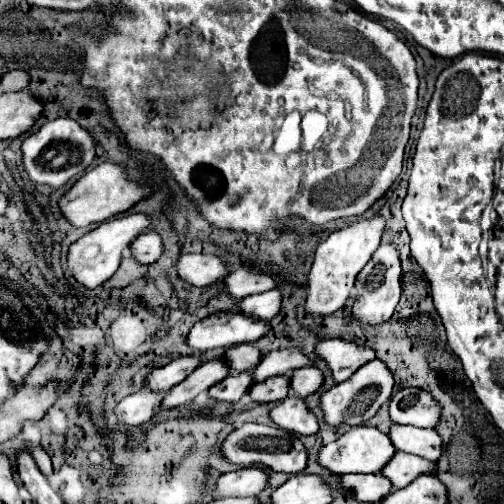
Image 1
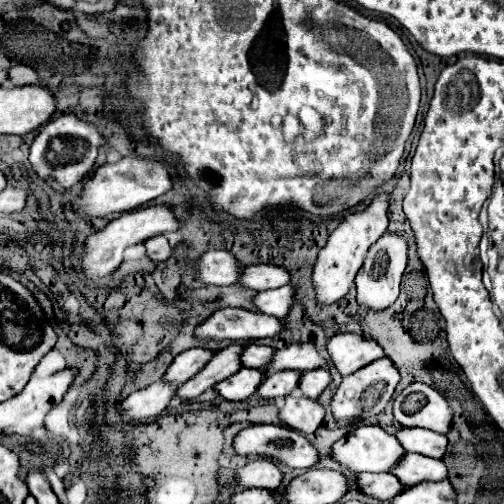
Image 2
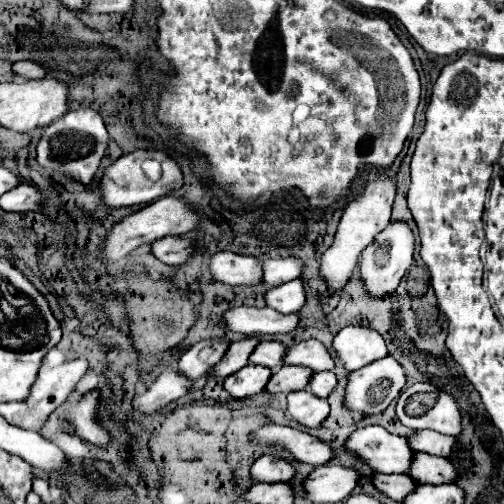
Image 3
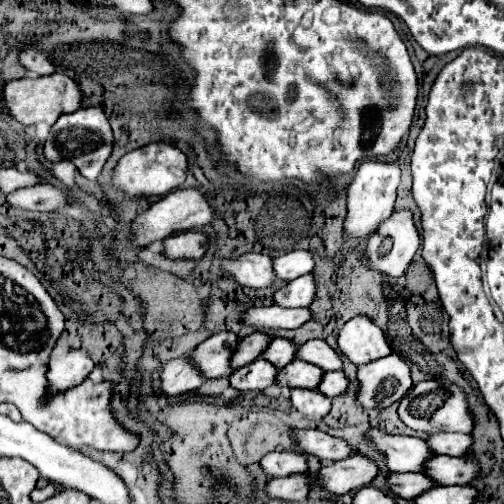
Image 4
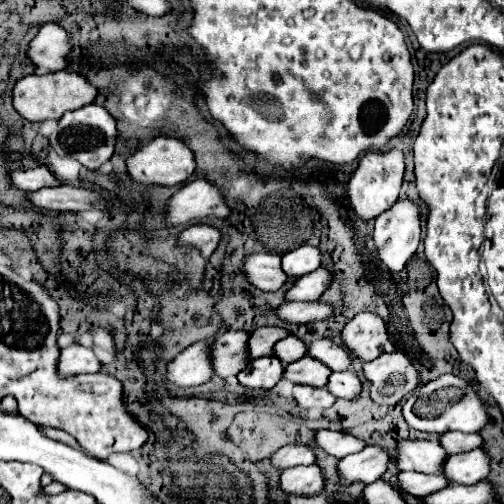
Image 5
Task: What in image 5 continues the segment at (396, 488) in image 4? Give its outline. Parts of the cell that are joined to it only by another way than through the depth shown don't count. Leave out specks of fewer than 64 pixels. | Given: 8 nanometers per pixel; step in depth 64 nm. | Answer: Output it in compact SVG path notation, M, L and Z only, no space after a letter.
M400 472L400 488L414 496L428 496L446 488L450 480L444 474L420 474L420 472Z

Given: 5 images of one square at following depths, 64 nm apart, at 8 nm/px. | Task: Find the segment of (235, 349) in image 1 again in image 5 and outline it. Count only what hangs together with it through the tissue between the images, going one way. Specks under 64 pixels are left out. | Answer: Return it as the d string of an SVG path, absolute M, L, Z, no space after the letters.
M288 336L284 340L280 340L274 348L274 356L280 358L280 362L286 366L290 362L296 362L300 358L304 358L304 348L308 348L306 342L302 342L298 336Z

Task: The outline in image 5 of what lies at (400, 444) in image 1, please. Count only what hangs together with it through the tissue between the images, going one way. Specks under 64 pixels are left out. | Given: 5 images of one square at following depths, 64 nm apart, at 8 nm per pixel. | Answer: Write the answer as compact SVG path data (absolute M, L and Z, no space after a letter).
M446 432L440 436L440 442L442 442L444 450L450 454L468 452L468 450L480 448L480 444L484 444L480 434L464 434L464 432Z

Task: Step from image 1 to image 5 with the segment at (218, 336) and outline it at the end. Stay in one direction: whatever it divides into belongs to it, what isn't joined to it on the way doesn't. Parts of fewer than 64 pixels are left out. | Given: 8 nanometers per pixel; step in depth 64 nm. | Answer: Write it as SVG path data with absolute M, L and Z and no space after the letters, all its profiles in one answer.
M314 300L314 302L292 302L292 304L282 304L278 310L278 316L286 322L294 322L294 324L308 324L308 322L316 322L316 320L326 320L330 316L334 316L334 306L322 300Z

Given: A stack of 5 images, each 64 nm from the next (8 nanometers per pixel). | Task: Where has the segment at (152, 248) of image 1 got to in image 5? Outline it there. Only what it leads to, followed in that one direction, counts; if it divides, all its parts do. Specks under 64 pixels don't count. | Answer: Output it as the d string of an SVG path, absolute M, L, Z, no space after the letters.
M192 224L178 234L180 246L192 246L202 252L204 258L210 258L222 240L222 232L210 224Z

